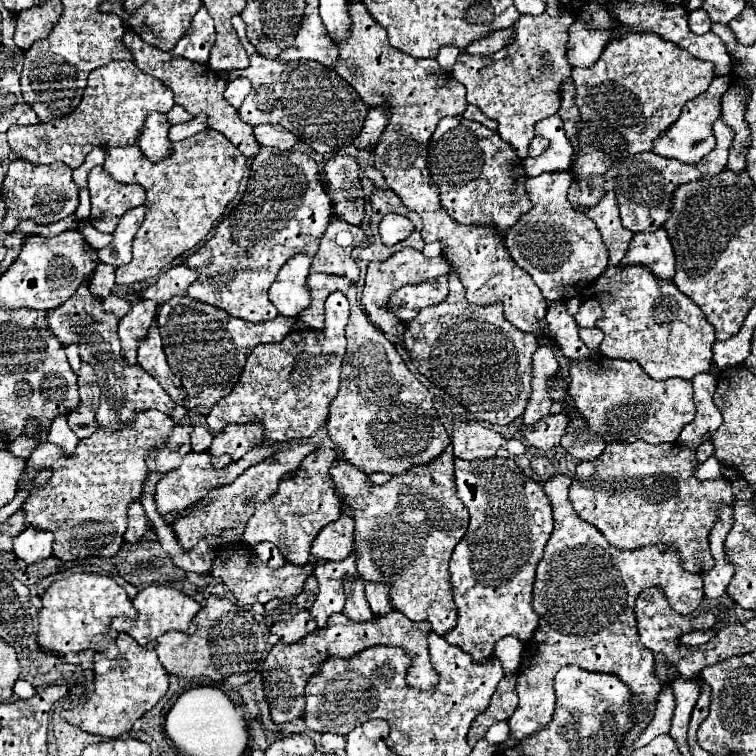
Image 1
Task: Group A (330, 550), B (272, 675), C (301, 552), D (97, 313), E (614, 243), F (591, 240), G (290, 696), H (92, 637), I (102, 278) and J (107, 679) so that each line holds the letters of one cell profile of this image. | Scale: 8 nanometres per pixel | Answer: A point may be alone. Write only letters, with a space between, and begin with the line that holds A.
A
B G
C
D
E
F
H
I
J

